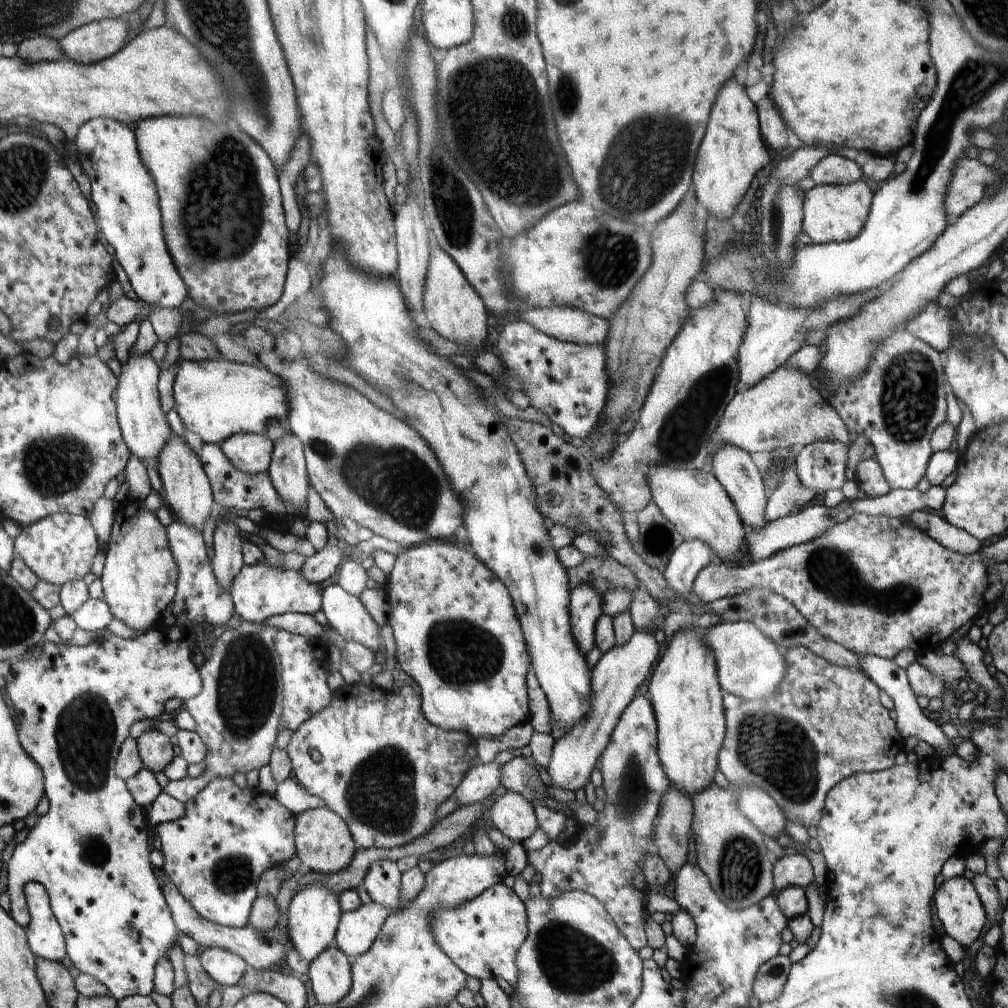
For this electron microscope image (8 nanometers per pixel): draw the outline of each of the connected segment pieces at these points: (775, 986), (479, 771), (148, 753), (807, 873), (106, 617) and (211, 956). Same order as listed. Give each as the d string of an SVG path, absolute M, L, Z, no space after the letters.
M786 955L770 958L760 966L754 976L754 996L759 1002L774 1002L782 994L791 966Z
M492 761L490 764L473 766L468 770L464 780L460 782L455 796L462 805L480 802L493 794L494 790L500 786L501 778L502 772L497 762Z
M152 728L138 738L138 744L145 766L152 772L165 772L176 760L174 739L162 730Z
M797 853L791 856L783 856L777 859L775 864L775 886L772 890L772 898L780 894L780 890L788 886L798 886L805 889L814 881L812 864L806 855Z
M92 597L80 610L69 615L76 620L80 628L88 632L96 632L101 636L107 635L108 626L111 626L115 619L114 612L105 598L94 599Z
M208 947L200 959L210 976L225 987L239 984L250 968L244 958L223 948Z

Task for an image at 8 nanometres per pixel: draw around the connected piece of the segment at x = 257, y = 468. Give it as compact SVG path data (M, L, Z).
M238 434L223 442L222 448L234 466L250 476L270 471L275 444L266 434Z

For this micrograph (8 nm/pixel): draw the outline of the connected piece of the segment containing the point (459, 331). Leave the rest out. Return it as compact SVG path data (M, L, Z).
M432 243L429 247L427 281L424 285L424 316L429 327L446 340L458 342L468 348L468 352L482 350L486 344L486 307L475 287L468 282L463 270L443 248Z

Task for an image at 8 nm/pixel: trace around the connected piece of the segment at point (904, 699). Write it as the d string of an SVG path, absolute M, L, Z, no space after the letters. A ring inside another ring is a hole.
M856 654L858 656L858 662L860 662L860 670L867 675L868 680L876 683L876 686L880 687L880 690L884 690L894 702L894 710L896 710L896 726L899 726L900 732L905 737L918 737L924 742L928 742L939 757L946 758L946 756L952 756L956 753L956 747L944 732L940 725L936 725L934 721L926 717L922 713L922 708L917 703L917 696L914 694L905 669L900 668L893 659L885 659L878 656L864 656L864 654Z

